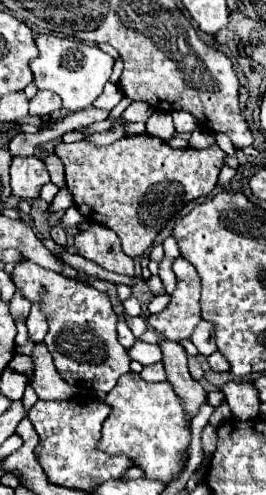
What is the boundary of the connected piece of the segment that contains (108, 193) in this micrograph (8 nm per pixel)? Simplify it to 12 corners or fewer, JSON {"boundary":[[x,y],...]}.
{"boundary":[[59,143],[87,221],[141,257],[215,189],[217,143]]}

